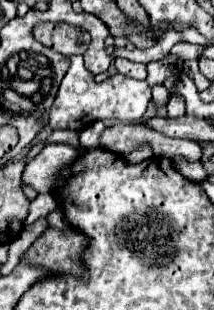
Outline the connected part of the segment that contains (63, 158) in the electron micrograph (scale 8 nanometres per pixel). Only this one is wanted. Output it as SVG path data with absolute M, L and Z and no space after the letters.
M47 144L23 170L23 182L31 184L39 194L51 192L57 182L57 170L69 166L78 157L78 150L69 144Z

